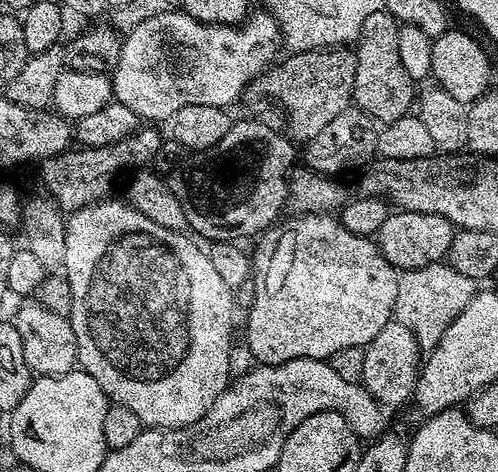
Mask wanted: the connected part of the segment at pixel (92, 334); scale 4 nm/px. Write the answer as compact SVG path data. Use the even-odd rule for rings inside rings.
M106 197L100 203L92 203L89 207L80 207L68 216L65 232L67 233L67 249L65 250L65 266L63 274L70 282L73 304L68 315L69 324L75 329L75 345L77 346L77 362L80 370L85 371L95 381L99 381L99 389L109 400L119 405L127 405L135 417L146 428L151 427L186 427L188 423L199 421L211 409L211 405L223 393L231 382L229 373L229 349L234 346L233 313L234 292L219 277L219 273L211 266L208 254L192 243L188 234L171 229L163 229L163 225L155 225L148 217L143 217L128 202L120 198Z

